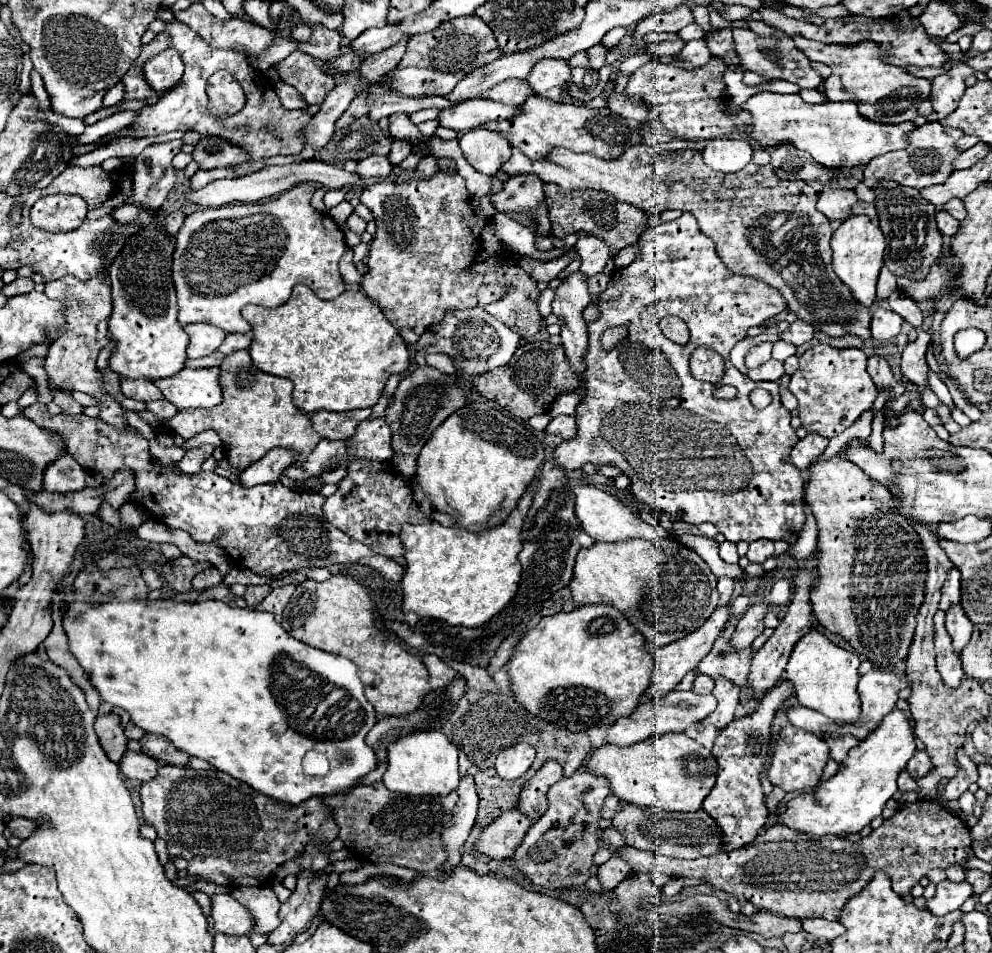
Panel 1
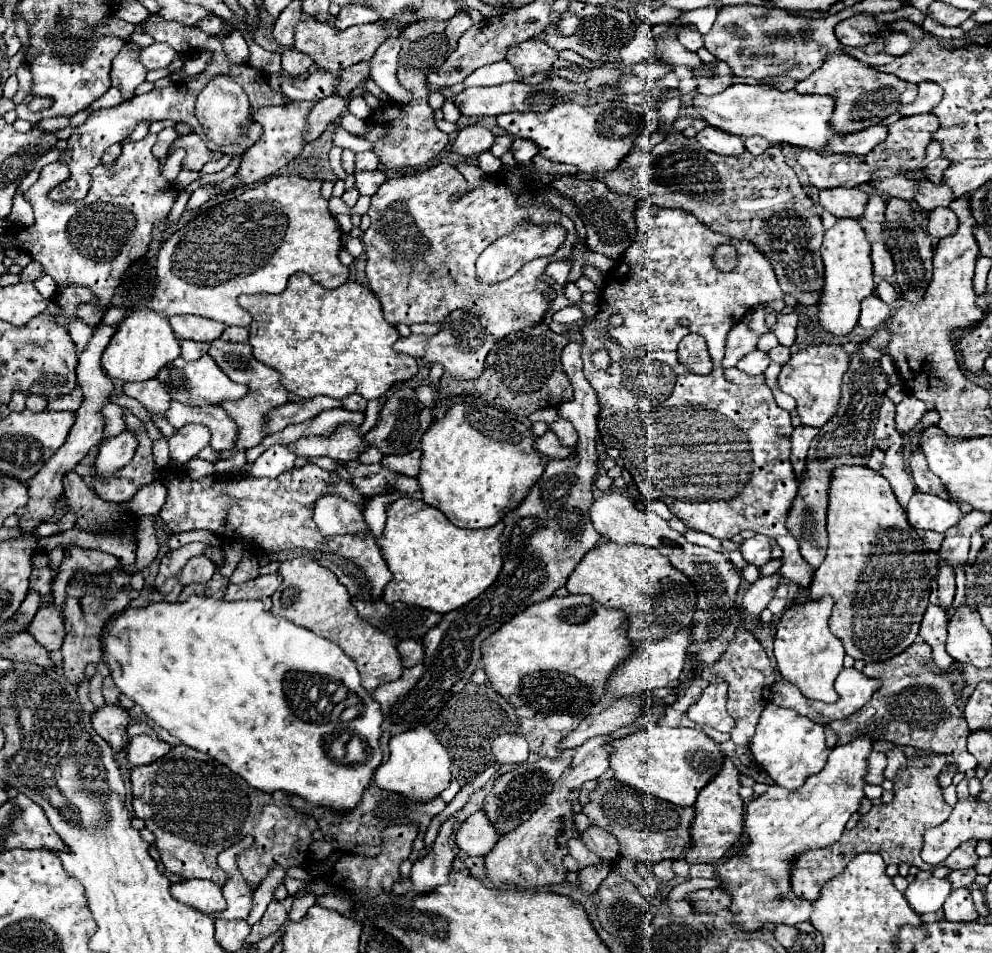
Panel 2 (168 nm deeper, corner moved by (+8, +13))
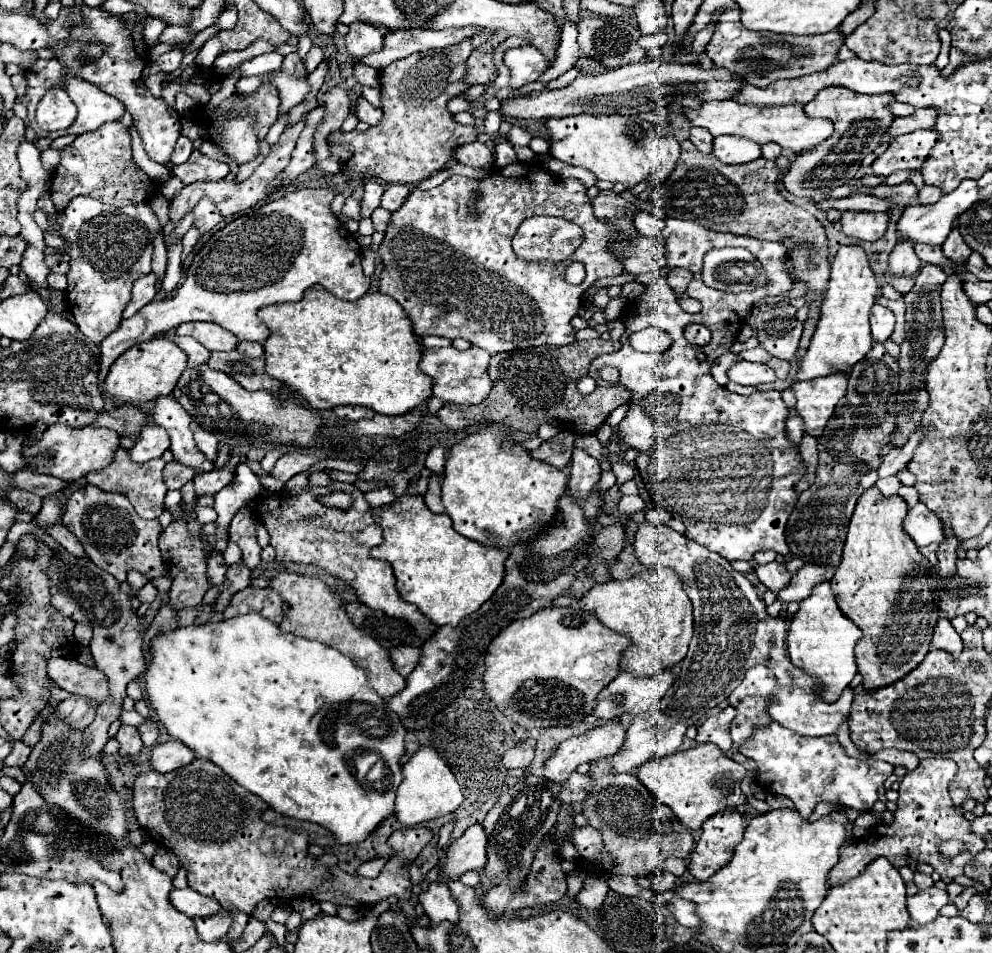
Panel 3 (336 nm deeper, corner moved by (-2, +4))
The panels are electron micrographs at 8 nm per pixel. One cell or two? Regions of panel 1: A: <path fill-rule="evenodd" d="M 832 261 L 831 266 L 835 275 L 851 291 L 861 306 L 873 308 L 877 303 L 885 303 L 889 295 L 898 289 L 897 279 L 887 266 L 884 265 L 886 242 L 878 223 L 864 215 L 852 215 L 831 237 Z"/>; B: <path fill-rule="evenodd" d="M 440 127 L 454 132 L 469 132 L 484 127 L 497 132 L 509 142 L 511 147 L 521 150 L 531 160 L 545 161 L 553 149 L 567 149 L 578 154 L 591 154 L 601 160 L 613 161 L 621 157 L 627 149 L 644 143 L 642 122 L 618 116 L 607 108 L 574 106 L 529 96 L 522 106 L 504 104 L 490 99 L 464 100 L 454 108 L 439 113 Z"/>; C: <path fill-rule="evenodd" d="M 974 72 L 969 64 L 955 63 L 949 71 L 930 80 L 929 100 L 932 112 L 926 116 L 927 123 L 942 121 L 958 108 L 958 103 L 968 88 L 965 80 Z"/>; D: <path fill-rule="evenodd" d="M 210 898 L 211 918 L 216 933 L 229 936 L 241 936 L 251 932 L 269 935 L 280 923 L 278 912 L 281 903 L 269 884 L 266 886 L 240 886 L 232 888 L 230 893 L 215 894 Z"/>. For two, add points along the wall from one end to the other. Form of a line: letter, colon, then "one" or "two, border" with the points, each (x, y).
A: two, border (883, 264), (875, 284), (875, 300), (877, 302)
B: two, border (520, 106), (520, 112), (515, 116), (503, 120), (491, 120), (484, 126)
C: one
D: two, border (229, 893), (251, 915), (253, 921), (251, 931)

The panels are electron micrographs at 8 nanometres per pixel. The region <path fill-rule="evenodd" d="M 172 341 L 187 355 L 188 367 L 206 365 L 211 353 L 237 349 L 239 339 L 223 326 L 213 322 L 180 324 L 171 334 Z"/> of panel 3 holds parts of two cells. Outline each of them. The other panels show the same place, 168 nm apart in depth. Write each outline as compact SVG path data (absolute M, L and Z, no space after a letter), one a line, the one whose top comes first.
M198 321L180 324L172 334L192 336L211 353L235 350L240 341L235 334L213 322Z
M171 334L172 341L182 348L187 355L188 367L196 368L196 366L206 365L211 352L204 348L202 344L197 342L192 336L178 336Z

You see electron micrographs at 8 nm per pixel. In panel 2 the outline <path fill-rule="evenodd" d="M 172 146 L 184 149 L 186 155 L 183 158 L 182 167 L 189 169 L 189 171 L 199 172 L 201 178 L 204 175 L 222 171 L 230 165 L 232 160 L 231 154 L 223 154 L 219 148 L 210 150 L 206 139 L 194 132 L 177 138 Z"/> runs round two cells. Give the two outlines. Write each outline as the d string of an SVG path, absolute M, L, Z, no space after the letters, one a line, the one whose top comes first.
M194 132L177 138L172 146L184 149L186 155L183 158L182 167L189 169L189 171L199 172L208 161L221 159L224 155L219 148L210 150L206 144L206 139Z
M224 154L221 159L208 161L199 171L200 177L202 178L204 175L211 175L222 171L223 169L228 167L228 165L230 165L231 160L231 154Z

